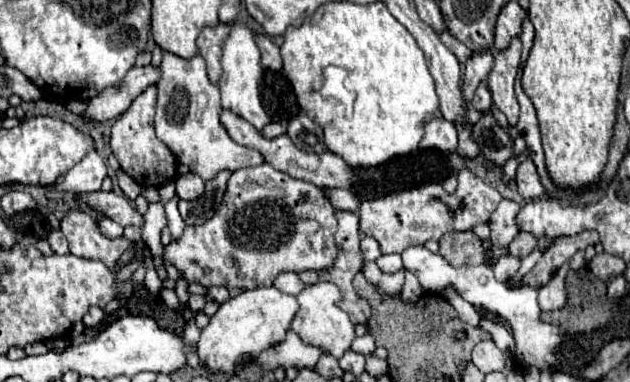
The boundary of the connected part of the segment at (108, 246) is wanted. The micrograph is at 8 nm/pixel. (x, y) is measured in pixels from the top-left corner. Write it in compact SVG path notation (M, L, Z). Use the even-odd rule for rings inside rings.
M70 211L62 219L60 229L70 243L72 255L104 261L108 267L114 267L120 255L132 247L132 243L124 237L110 239L102 235L98 229L98 221L84 211Z

